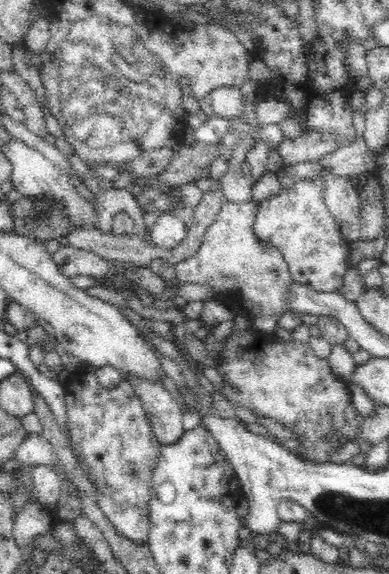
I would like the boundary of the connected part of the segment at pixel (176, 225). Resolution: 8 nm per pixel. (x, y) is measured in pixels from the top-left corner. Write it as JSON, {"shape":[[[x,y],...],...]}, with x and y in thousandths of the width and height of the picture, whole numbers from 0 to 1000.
{"shape":[[[416,371],[391,392],[386,423],[414,434],[450,434],[478,415],[483,402],[452,371]]]}

